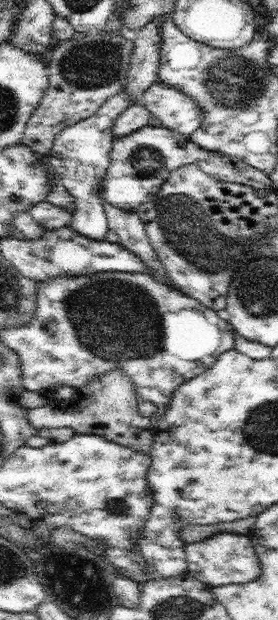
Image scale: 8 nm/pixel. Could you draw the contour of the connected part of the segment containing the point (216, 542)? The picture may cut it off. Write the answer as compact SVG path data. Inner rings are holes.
M220 532L201 541L187 544L189 573L210 587L242 584L257 579L261 571L256 549L248 534Z

